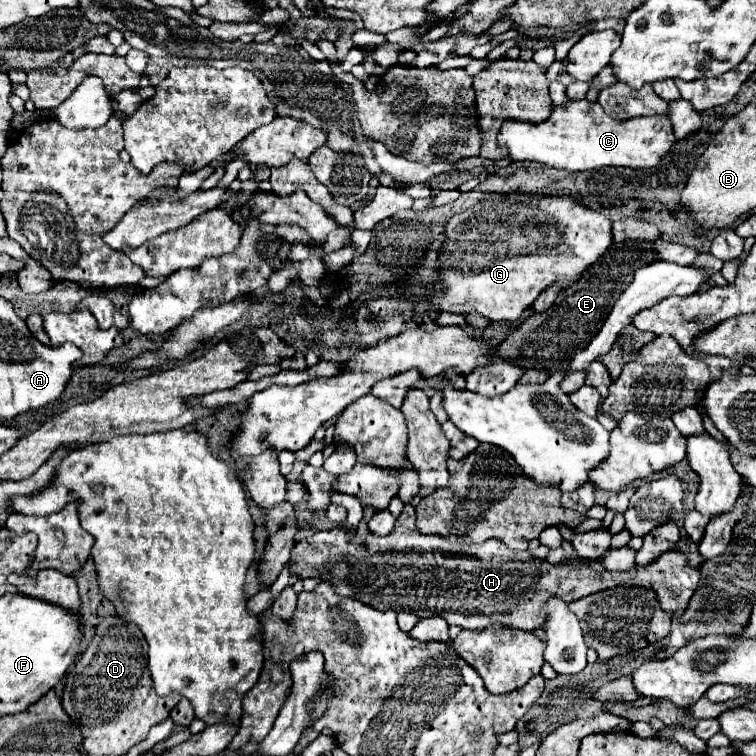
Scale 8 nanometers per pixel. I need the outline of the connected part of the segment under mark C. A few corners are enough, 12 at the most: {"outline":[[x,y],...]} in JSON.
{"outline":[[568,100],[540,124],[504,120],[516,162],[570,172],[652,168],[674,144],[666,116],[614,120]]}

